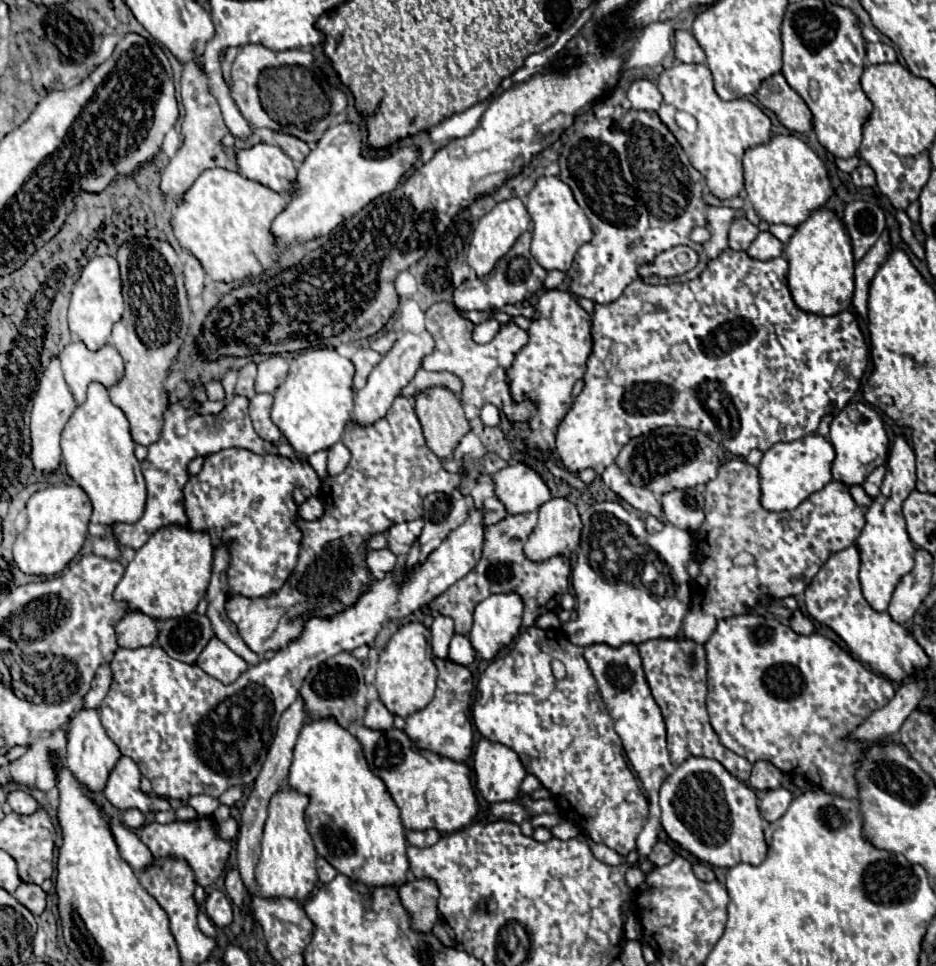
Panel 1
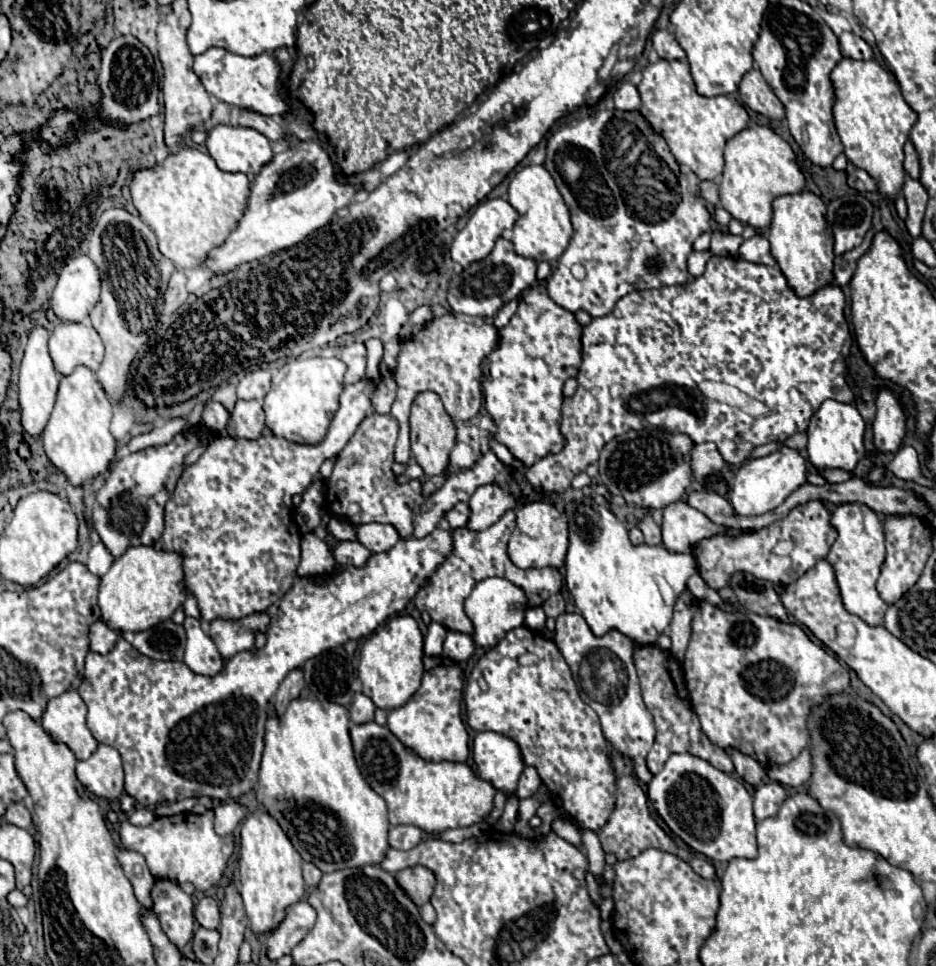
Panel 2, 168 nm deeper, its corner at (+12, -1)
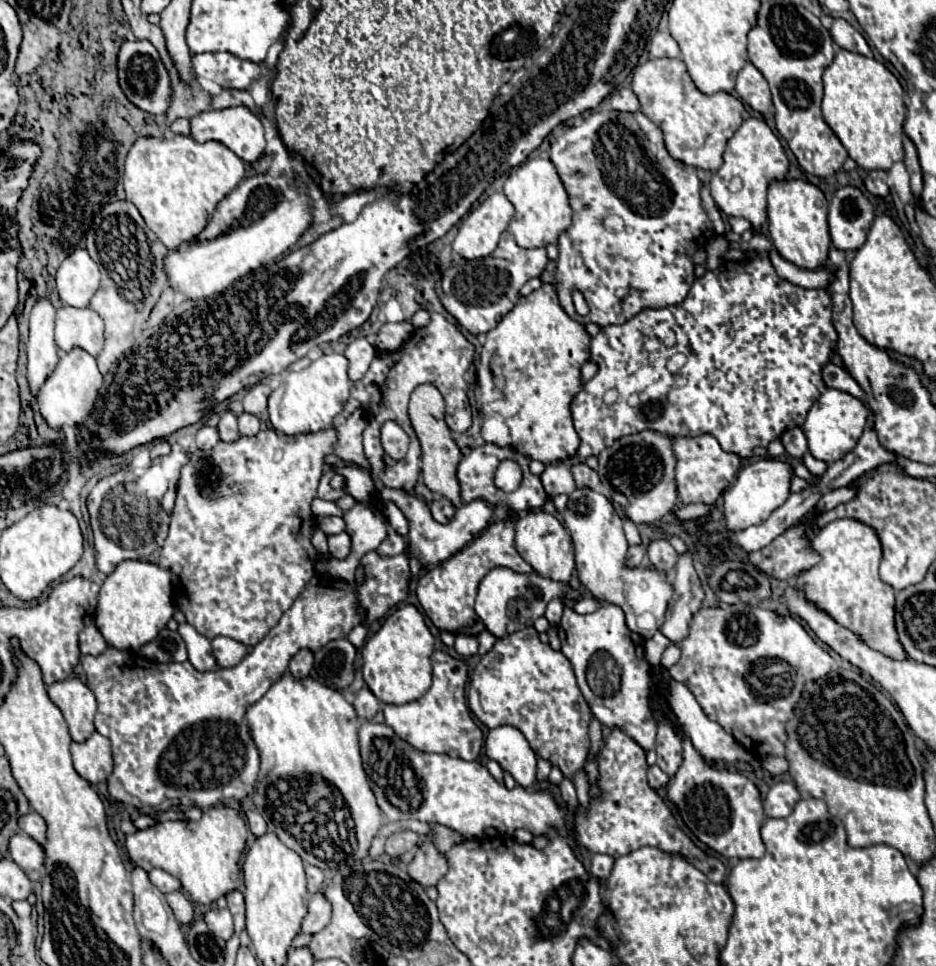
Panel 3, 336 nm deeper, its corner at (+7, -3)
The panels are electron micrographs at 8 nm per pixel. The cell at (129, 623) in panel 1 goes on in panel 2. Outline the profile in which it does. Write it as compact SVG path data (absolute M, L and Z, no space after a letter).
M95 621L95 623L91 625L89 639L91 639L91 649L93 649L95 653L105 655L105 653L109 653L109 651L115 647L115 643L119 641L119 631L111 629L111 627L109 627L107 623L103 623L103 621Z

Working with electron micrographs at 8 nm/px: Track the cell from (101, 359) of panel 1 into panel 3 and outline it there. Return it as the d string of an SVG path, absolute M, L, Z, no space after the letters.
M60 307L56 311L56 343L62 351L70 351L70 347L82 347L90 355L98 355L102 351L104 321L90 307Z

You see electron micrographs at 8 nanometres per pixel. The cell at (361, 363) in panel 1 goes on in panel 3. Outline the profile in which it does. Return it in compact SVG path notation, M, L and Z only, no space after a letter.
M358 337L358 339L354 339L354 341L346 347L344 355L346 355L346 359L350 361L350 367L348 367L350 379L352 379L352 381L360 381L360 379L366 375L372 359L374 359L374 355L376 355L376 349L374 349L364 337Z

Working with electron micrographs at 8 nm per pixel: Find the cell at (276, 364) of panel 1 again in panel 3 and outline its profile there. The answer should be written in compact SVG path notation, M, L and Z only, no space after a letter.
M258 383L258 385L250 387L246 391L244 401L242 401L244 411L246 413L252 413L256 417L262 417L266 413L266 401L268 401L270 393L272 393L272 389L268 385L264 385L264 383Z

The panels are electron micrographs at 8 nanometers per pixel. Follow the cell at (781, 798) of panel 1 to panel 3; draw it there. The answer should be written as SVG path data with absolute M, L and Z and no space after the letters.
M778 781L776 785L770 787L766 799L764 799L764 813L768 817L786 817L798 803L800 793L794 787L794 783Z

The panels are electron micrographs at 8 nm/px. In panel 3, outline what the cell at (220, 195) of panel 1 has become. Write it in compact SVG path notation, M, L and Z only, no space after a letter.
M172 135L172 137L138 137L130 147L126 161L124 161L124 191L126 199L136 205L140 215L144 217L146 225L158 235L158 239L172 251L182 241L194 239L202 227L206 227L206 219L214 213L218 199L232 191L244 179L244 161L234 155L226 145L220 141L206 141L198 143L186 135Z

